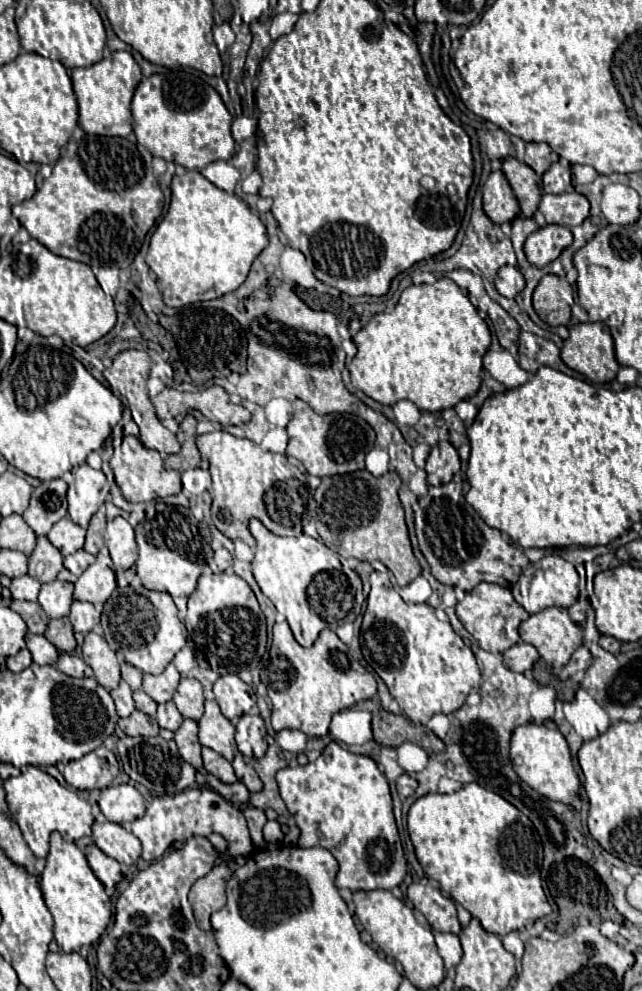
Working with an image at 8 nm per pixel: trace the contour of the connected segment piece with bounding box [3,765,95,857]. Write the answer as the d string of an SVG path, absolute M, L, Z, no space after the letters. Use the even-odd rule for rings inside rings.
M27 765L21 769L21 775L9 777L3 781L7 793L7 805L13 819L19 823L23 831L23 839L31 847L37 857L47 857L49 853L49 835L59 831L65 841L77 841L83 835L91 835L91 827L95 823L93 811L89 801L79 797L75 791L63 787L53 779L49 773L41 771L39 767Z

